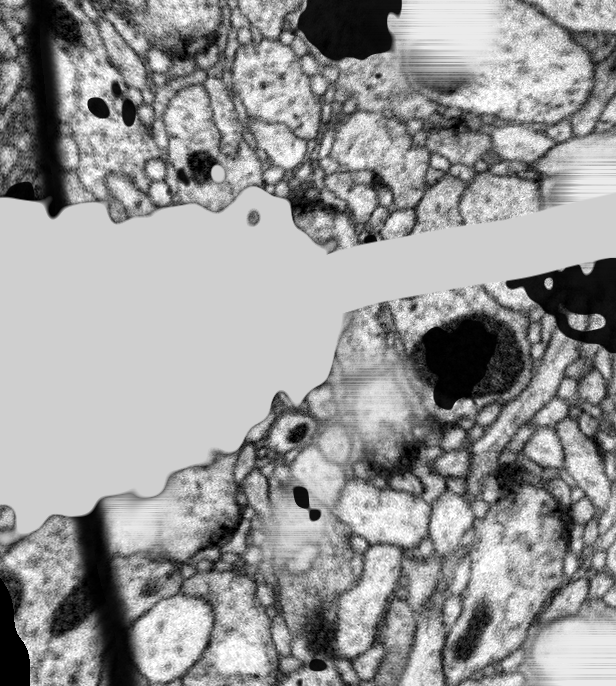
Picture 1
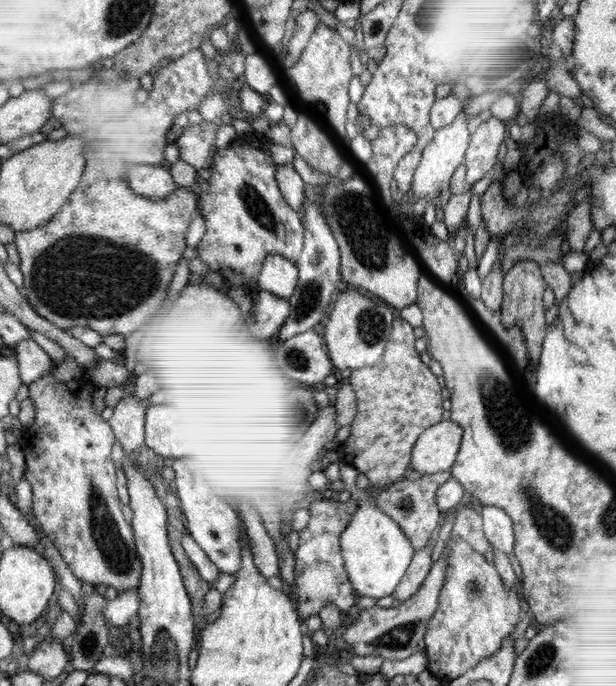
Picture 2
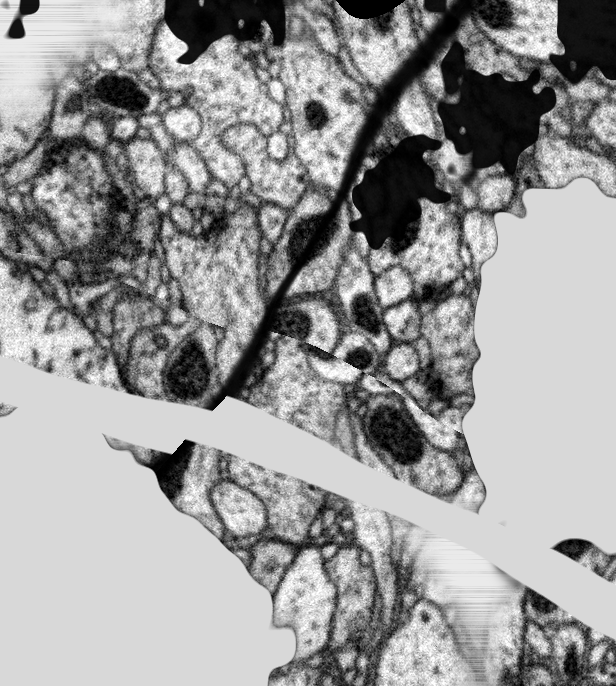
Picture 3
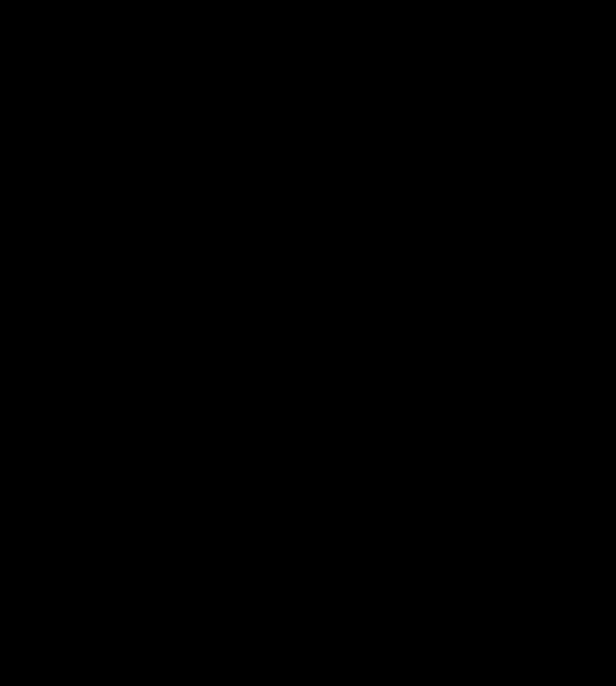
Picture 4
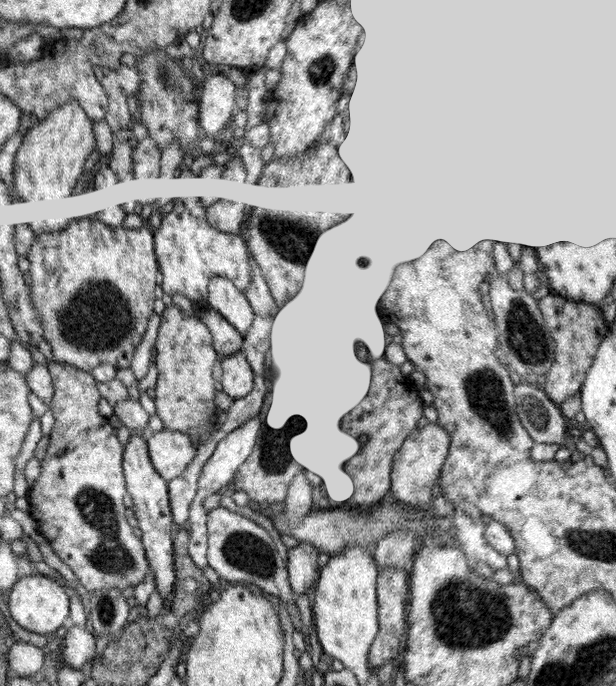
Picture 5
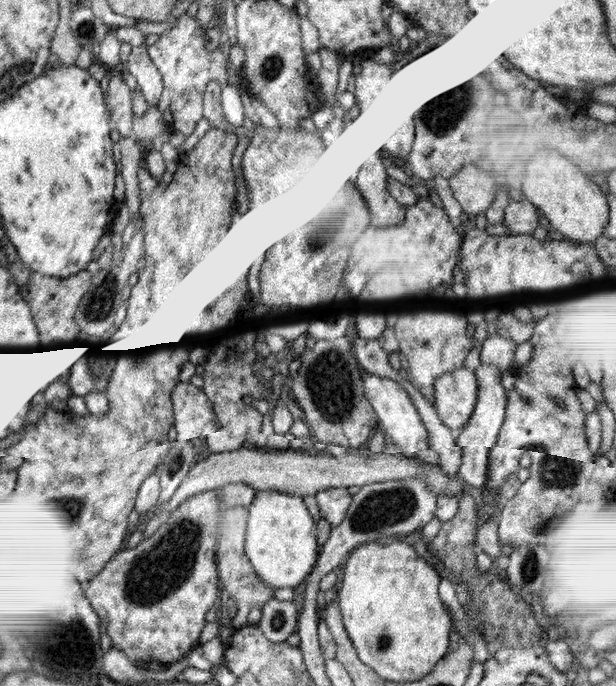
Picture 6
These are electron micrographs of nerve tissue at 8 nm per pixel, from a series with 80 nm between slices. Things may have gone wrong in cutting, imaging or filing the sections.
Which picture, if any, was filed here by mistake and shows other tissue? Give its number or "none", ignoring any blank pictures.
none

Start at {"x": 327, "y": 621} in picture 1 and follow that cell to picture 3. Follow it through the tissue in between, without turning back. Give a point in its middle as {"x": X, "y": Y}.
{"x": 419, "y": 468}

